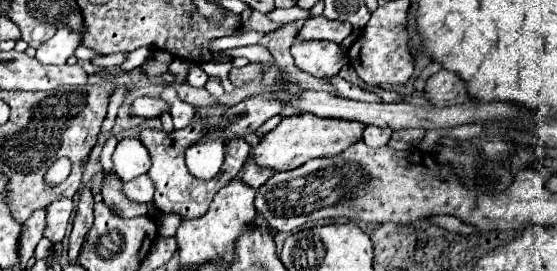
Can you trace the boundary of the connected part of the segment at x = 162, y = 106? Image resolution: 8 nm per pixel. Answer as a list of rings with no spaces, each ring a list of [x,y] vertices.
[[[136,98],[130,110],[140,118],[158,118],[164,112],[170,112],[170,104],[162,98]]]

